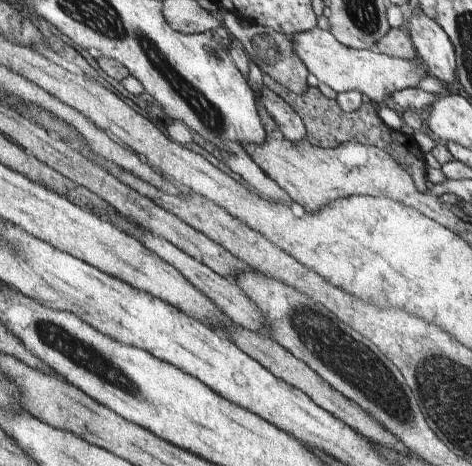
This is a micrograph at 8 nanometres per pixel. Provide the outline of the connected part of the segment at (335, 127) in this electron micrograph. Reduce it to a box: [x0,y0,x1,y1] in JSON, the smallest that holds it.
[263,73,427,193]

